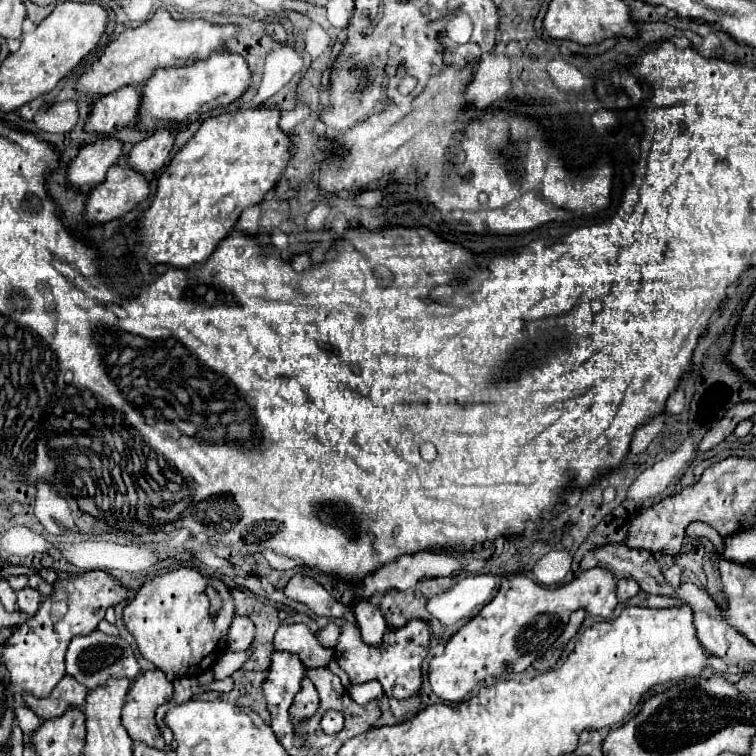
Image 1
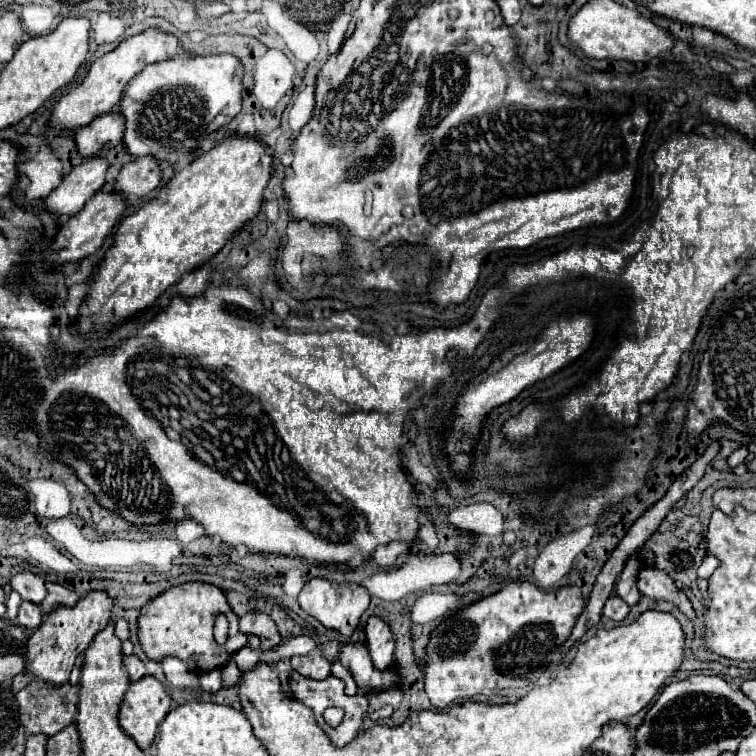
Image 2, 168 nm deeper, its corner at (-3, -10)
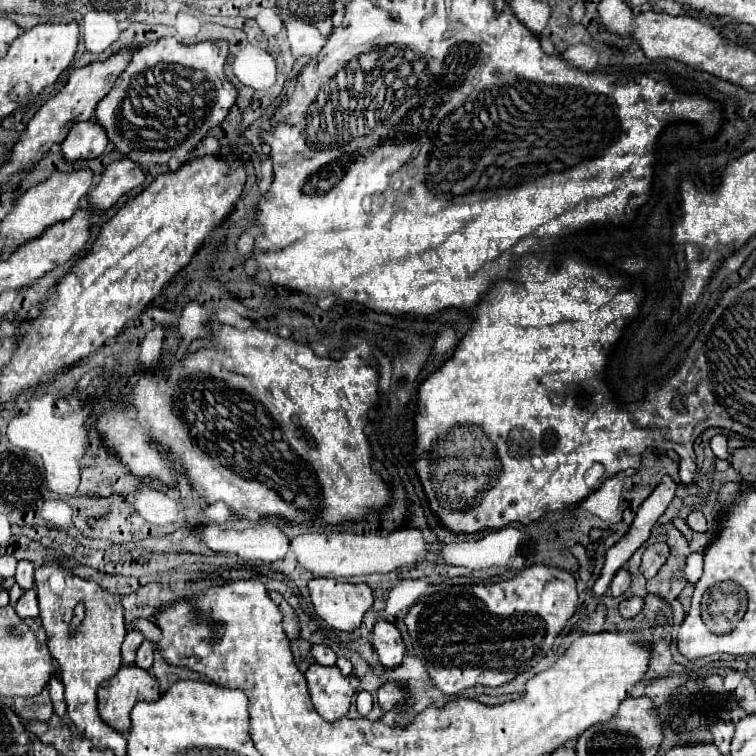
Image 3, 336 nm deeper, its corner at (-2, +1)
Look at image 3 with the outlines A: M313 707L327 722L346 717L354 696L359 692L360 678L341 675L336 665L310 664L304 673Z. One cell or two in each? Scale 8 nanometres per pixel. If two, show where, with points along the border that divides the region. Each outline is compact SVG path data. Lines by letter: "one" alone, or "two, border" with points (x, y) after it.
A: one

